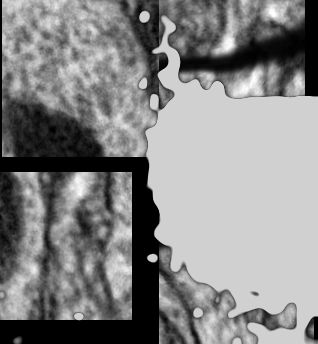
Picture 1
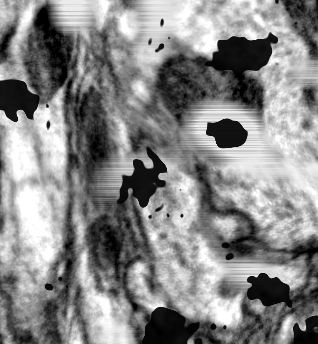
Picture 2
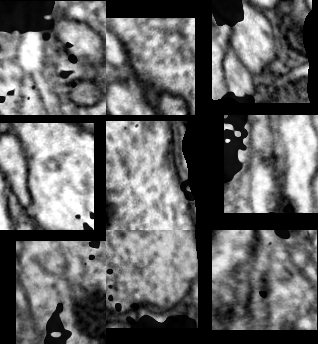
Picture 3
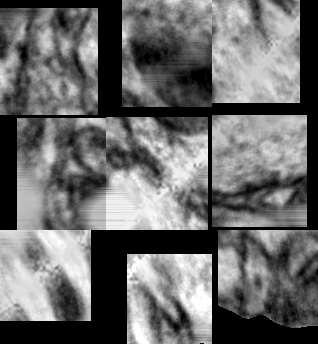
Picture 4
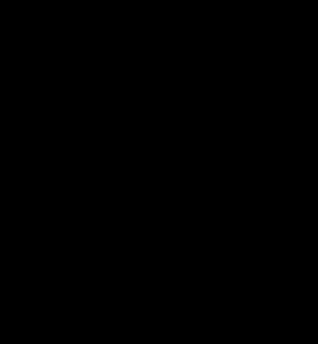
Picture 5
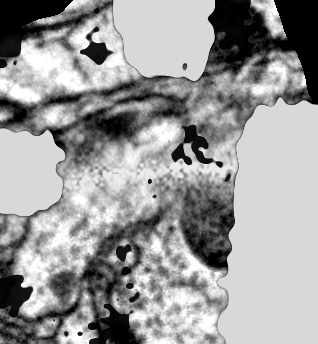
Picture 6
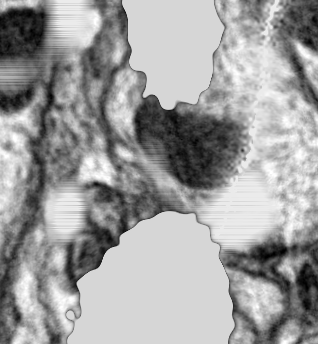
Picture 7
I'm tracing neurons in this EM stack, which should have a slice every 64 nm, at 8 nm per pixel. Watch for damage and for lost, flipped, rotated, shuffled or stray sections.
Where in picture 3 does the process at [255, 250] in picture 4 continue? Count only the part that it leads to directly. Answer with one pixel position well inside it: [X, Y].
[240, 83]

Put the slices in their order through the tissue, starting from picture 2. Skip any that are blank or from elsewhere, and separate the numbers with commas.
2, 6, 7, 4, 1, 3

